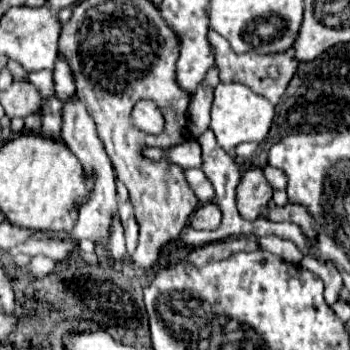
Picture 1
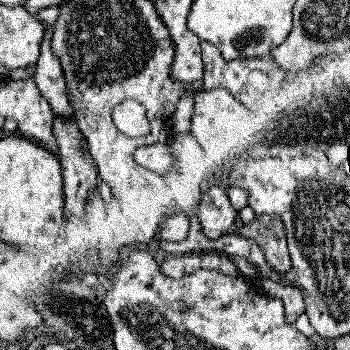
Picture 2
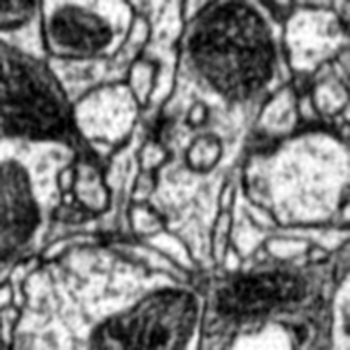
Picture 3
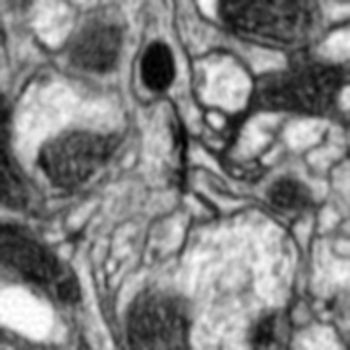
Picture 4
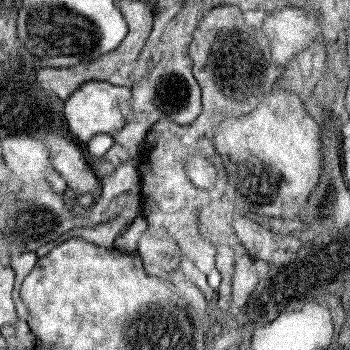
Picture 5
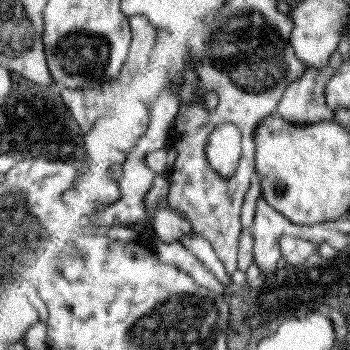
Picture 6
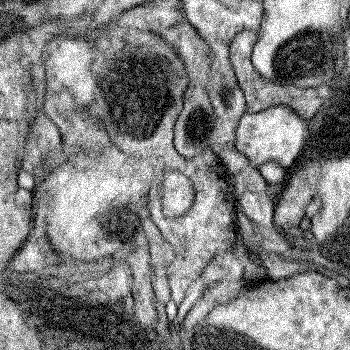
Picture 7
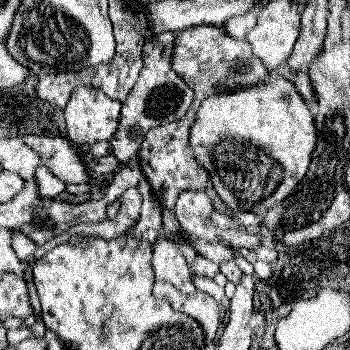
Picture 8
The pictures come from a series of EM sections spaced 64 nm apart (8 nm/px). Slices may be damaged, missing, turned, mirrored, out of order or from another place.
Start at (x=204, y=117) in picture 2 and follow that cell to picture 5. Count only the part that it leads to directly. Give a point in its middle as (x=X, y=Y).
(x=103, y=108)

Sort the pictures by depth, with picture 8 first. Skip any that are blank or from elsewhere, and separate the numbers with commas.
8, 4, 5, 7, 6, 3, 1, 2

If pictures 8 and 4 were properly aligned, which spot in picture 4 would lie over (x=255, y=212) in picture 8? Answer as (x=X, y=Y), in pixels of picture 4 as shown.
(x=64, y=192)

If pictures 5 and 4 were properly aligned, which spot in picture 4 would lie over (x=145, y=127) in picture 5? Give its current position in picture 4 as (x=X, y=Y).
(x=177, y=103)

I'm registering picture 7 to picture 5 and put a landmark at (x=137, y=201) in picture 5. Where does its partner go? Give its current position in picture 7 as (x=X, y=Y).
(x=241, y=229)

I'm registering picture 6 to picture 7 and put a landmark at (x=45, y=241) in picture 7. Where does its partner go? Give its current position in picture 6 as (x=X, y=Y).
(x=346, y=193)

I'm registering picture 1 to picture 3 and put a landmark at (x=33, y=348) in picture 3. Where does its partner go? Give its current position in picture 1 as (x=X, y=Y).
(x=316, y=348)

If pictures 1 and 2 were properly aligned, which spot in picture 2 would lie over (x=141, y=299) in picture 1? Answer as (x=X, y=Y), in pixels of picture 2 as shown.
(x=104, y=310)

